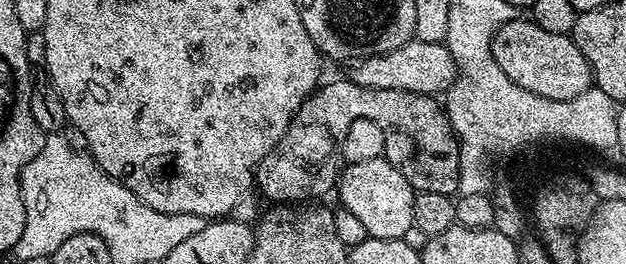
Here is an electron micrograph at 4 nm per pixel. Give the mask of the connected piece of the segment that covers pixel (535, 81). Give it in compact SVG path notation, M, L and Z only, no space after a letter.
M532 19L508 21L493 37L493 54L495 63L503 67L503 75L507 75L507 79L515 82L518 89L526 89L540 97L571 101L586 96L593 85L593 68L587 63L583 51L579 51L579 47L573 42L572 36L568 33L543 31L543 27L539 27Z

